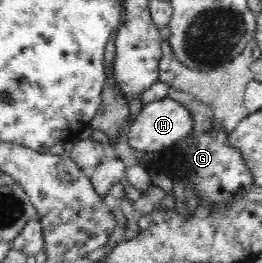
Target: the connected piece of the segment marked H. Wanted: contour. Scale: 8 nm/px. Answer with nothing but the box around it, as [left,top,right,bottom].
[127,98,193,152]

